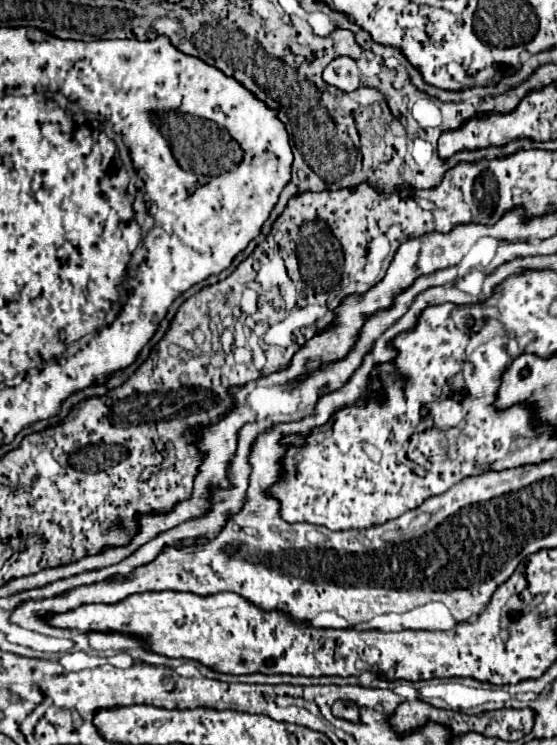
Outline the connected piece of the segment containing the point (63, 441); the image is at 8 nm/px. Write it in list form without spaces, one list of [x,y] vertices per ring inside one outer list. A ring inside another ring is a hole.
[[[182,305],[172,329],[156,347],[158,359],[148,359],[122,387],[112,389],[104,397],[84,401],[74,409],[74,419],[66,419],[66,423],[54,429],[24,439],[24,467],[34,463],[34,457],[48,447],[50,439],[54,439],[54,459],[68,465],[66,475],[36,479],[32,491],[28,491],[28,503],[32,503],[28,511],[36,519],[36,531],[44,523],[48,531],[60,531],[60,535],[72,539],[72,547],[56,551],[60,565],[80,561],[104,549],[126,547],[138,535],[138,517],[142,513],[166,515],[180,501],[190,499],[194,477],[204,459],[194,443],[200,439],[204,427],[222,421],[232,411],[234,399],[228,393],[230,387],[246,385],[260,375],[286,367],[292,355],[306,343],[304,339],[316,335],[316,331],[300,329],[290,347],[266,345],[262,339],[264,321],[260,321],[254,331],[260,335],[262,349],[266,349],[268,363],[264,371],[260,373],[254,363],[238,365],[232,357],[226,357],[226,363],[216,369],[210,361],[202,361],[202,353],[196,353],[192,329],[188,329],[190,323],[186,321],[188,315],[188,305]],[[170,453],[176,455],[176,465],[174,469],[164,469],[161,462],[165,456],[172,457]],[[148,467],[158,467],[160,471],[148,481],[140,481],[138,475]]]

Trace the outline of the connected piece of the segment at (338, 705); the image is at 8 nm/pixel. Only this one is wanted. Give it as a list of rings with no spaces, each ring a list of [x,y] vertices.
[[[336,701],[332,705],[332,713],[334,713],[334,717],[340,717],[340,719],[346,719],[346,721],[352,721],[352,723],[360,721],[358,707],[352,701]]]

